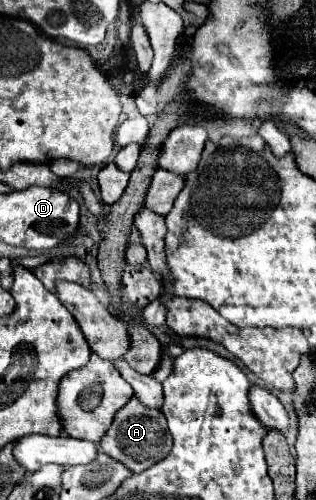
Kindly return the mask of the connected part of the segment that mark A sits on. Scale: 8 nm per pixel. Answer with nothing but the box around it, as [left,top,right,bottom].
[100,398,172,474]

